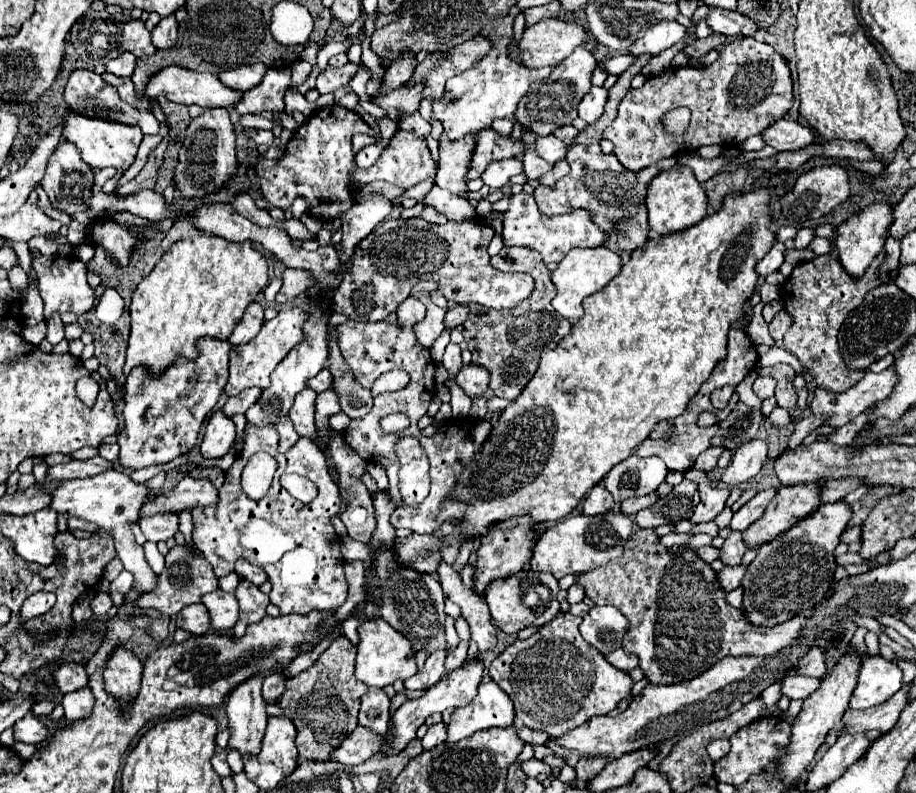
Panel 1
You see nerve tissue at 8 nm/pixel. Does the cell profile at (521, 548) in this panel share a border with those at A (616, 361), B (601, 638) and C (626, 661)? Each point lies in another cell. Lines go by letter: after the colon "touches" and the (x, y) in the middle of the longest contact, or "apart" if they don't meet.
A: touches (508, 519)
B: apart
C: apart

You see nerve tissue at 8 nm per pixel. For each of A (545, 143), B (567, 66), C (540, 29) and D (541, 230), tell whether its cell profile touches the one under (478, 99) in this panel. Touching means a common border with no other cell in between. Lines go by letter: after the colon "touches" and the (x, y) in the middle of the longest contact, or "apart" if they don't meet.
A: apart
B: touches (528, 89)
C: touches (533, 67)
D: apart

